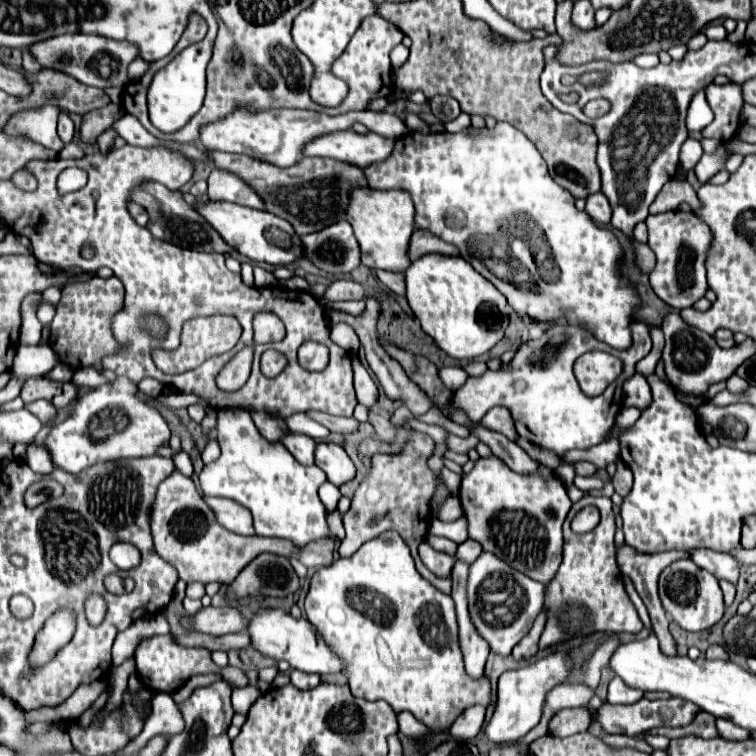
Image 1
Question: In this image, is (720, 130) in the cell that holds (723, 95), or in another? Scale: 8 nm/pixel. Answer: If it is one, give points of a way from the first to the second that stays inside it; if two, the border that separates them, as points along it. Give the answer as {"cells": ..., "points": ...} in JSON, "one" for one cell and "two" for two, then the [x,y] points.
{"cells":"one","points":[[725,112]]}

